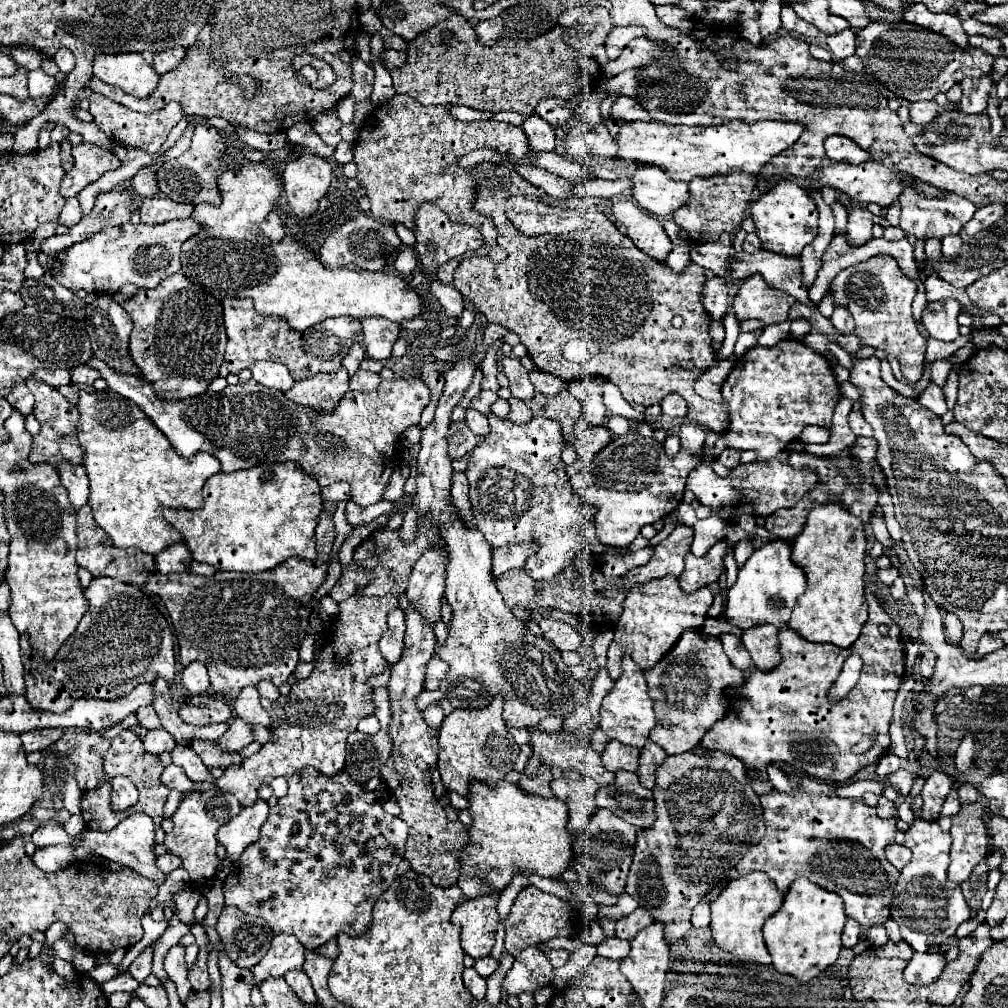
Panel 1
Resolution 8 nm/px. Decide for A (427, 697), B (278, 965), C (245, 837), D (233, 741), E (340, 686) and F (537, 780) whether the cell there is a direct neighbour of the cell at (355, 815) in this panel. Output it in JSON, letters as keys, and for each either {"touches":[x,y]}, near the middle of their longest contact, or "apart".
{"A":"apart","B":{"touches":[294,935]},"C":{"touches":[257,839]},"D":"apart","E":{"touches":[317,770]},"F":"apart"}

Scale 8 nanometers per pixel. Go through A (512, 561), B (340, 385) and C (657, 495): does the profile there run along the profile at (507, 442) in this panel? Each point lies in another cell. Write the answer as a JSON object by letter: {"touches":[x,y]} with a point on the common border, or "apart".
{"A":{"touches":[521,542]},"B":"apart","C":{"touches":[576,495]}}

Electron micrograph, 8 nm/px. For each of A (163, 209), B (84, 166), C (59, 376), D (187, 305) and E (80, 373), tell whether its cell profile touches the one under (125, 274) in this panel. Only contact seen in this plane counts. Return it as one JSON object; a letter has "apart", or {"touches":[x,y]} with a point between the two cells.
{"A":{"touches":[165,221]},"B":"apart","C":"apart","D":{"touches":[161,281]},"E":"apart"}

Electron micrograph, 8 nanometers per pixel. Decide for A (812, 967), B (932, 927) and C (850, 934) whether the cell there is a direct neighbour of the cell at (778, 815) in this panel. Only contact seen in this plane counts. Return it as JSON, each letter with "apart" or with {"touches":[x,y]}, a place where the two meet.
{"A":{"touches":[823,888]},"B":{"touches":[893,895]},"C":{"touches":[856,921]}}

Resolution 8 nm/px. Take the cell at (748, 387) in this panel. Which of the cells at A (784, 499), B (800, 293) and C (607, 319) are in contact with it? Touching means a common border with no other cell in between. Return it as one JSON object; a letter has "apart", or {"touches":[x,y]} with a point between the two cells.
{"A":{"touches":[766,458]},"B":"apart","C":{"touches":[728,415]}}

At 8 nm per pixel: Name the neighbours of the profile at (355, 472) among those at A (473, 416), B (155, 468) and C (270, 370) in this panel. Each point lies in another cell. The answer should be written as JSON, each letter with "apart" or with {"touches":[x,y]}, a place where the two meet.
{"A":"apart","B":{"touches":[164,433]},"C":{"touches":[267,387]}}

